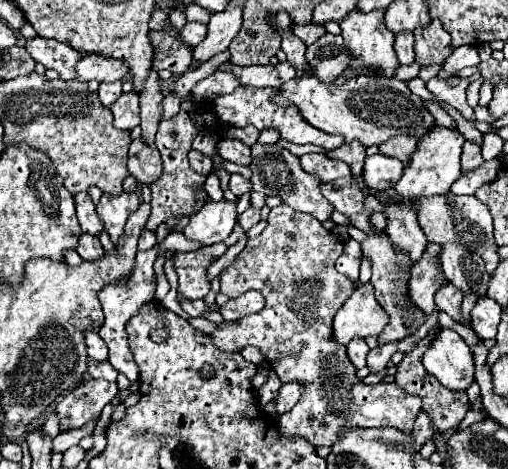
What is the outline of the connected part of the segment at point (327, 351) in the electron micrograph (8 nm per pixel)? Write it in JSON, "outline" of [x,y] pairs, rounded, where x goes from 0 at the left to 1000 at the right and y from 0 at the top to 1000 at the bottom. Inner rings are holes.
{"outline":[[[565,437],[537,441],[518,497],[486,514],[467,552],[435,582],[435,625],[470,633],[502,616],[518,625],[522,655],[470,684],[439,684],[415,710],[427,744],[470,753],[482,736],[502,736],[557,817],[593,812],[600,821],[593,855],[569,881],[545,889],[545,910],[569,928],[600,932],[620,953],[656,949],[671,910],[781,910],[805,919],[829,872],[829,851],[801,842],[781,817],[719,821],[707,812],[679,740],[648,727],[656,667],[699,616],[695,599],[659,574],[671,539],[675,518],[620,463],[585,454]]]}

